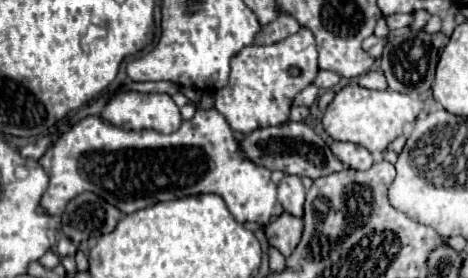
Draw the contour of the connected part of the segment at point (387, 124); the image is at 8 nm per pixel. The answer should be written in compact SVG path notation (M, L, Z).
M348 84L342 90L336 92L334 100L328 104L322 126L326 134L334 140L342 142L354 142L358 146L368 148L372 154L384 152L388 144L402 134L402 128L406 122L416 120L418 112L422 110L422 102L416 98L410 98L402 92L390 92L390 90L368 90L358 84Z

